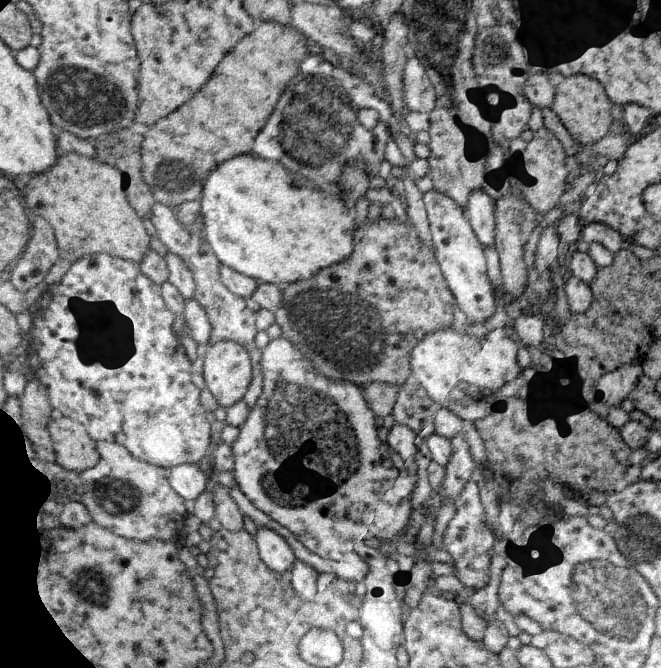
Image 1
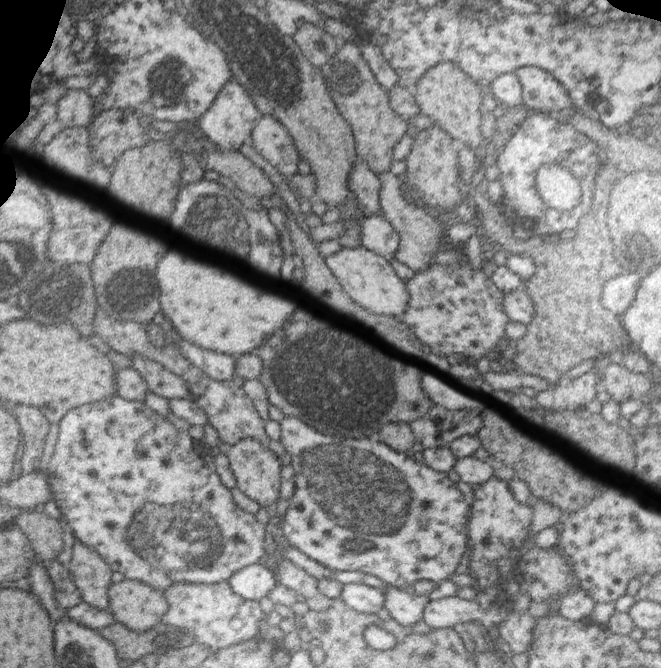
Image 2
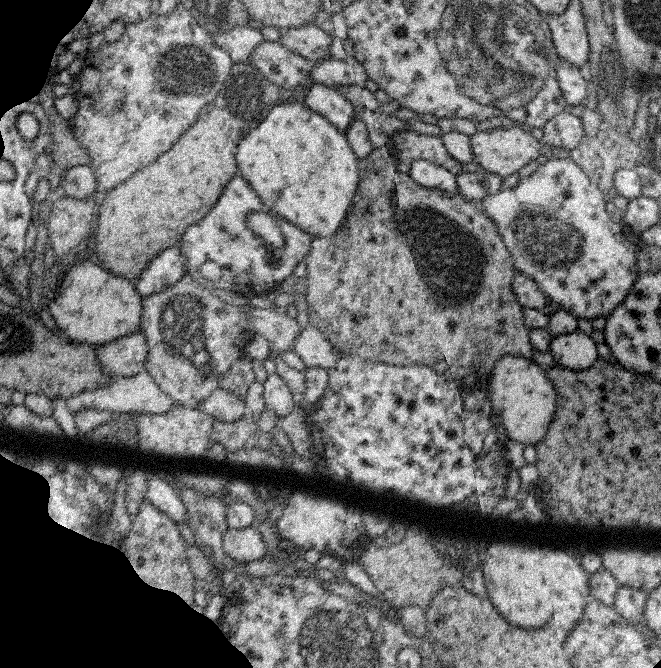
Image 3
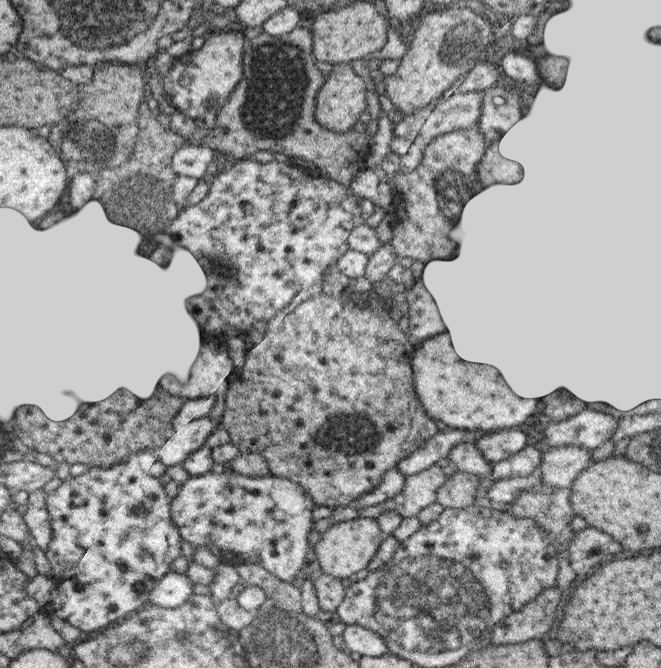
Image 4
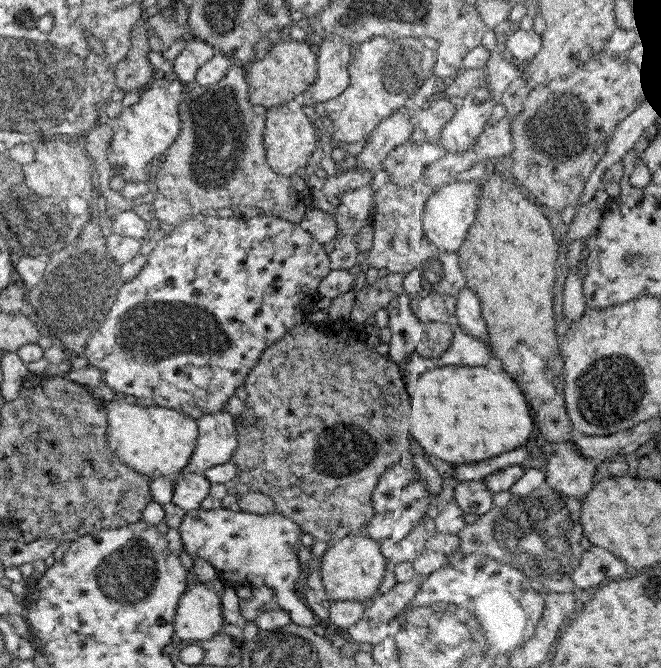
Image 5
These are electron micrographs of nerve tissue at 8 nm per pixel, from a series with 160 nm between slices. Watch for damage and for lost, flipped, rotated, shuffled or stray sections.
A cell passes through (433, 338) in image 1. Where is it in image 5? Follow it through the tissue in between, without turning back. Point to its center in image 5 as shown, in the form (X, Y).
(155, 442)

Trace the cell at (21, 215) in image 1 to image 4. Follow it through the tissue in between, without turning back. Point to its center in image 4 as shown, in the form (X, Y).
(628, 600)

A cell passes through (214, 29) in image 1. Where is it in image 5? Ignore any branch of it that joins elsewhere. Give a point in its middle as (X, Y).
(638, 361)

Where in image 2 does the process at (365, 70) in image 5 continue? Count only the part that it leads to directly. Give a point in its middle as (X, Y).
(375, 130)

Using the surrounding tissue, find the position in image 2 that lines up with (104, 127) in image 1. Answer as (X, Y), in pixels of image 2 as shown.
(43, 281)

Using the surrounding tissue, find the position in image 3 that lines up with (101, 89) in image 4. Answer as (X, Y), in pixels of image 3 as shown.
(414, 581)

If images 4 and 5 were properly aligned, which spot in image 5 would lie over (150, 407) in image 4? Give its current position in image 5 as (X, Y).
(127, 471)

